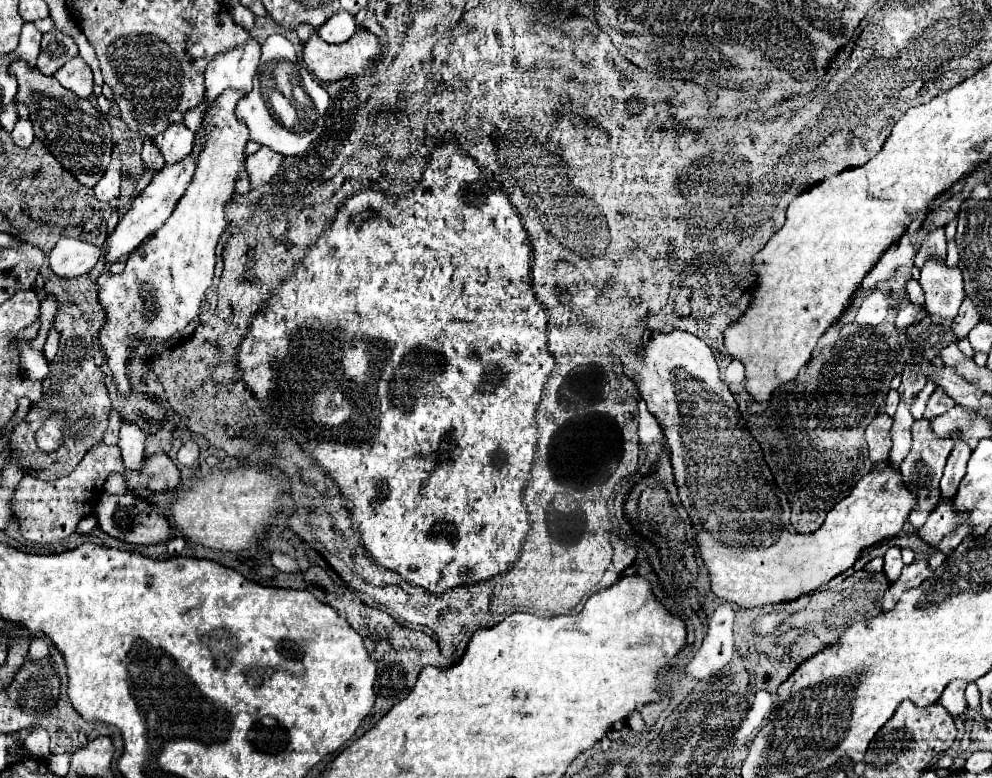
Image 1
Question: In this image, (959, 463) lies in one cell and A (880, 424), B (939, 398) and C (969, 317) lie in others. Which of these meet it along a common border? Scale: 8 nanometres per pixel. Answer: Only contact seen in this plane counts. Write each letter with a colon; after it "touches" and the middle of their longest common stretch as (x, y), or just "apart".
A: apart
B: apart
C: apart

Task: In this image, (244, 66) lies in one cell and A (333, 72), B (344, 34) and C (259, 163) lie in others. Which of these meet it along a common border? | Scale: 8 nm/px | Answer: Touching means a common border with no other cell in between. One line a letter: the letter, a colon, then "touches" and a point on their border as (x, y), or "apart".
A: apart
B: apart
C: apart

